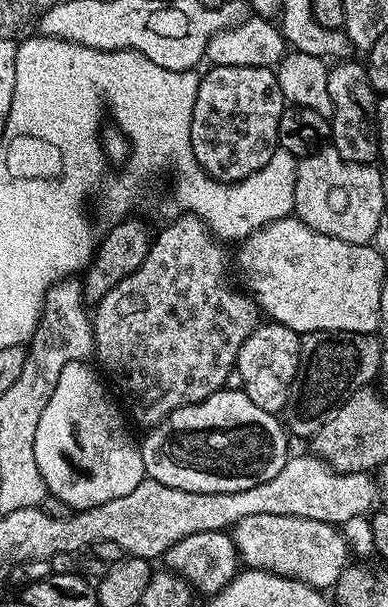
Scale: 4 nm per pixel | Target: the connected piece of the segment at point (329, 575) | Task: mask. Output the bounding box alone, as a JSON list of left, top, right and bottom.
[233,516,349,591]

